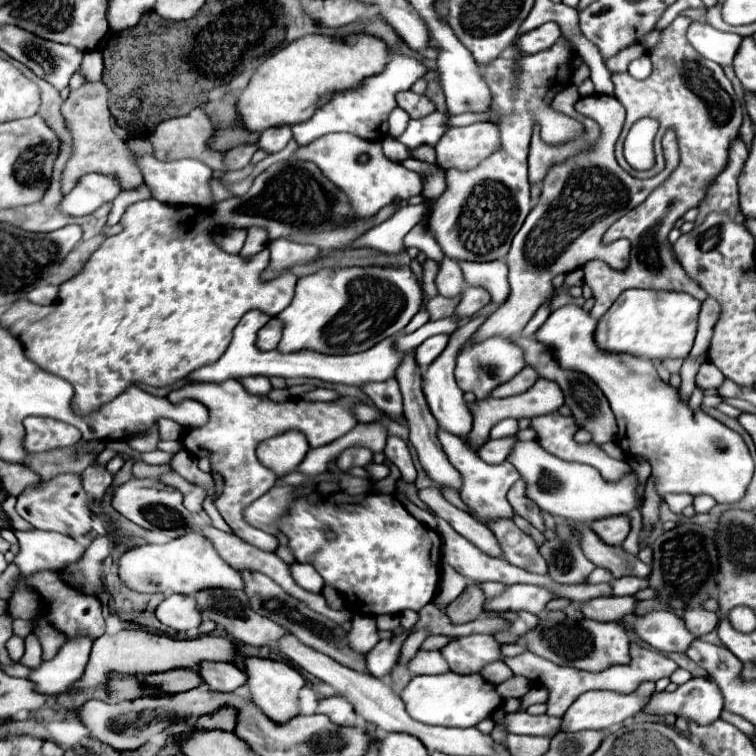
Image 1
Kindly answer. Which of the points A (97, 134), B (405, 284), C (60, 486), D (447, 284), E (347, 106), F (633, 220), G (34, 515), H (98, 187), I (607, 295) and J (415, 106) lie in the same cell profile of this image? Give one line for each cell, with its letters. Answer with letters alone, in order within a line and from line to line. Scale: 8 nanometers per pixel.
A
B
C G
D
E
F I
H
J

